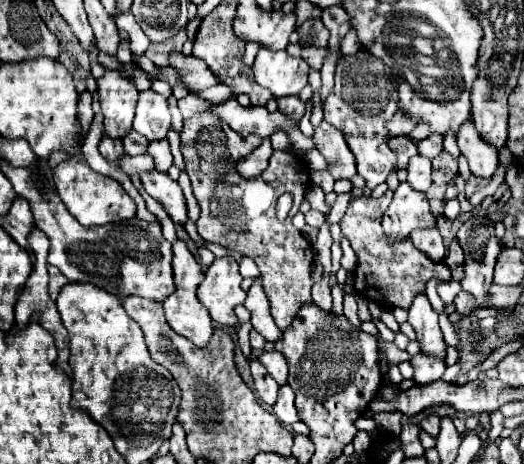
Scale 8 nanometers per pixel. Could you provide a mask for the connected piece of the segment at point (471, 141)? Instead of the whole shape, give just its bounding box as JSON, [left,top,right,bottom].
[457,118,499,178]

